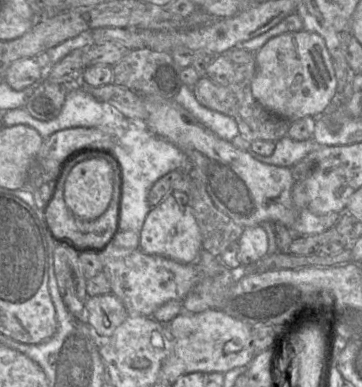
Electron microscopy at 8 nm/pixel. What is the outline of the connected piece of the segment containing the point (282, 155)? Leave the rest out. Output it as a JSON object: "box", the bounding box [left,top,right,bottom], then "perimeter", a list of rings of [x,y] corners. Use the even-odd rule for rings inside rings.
{"box":[250,135,319,167],"perimeter":[[[288,135],[275,142],[275,150],[271,156],[262,156],[252,150],[250,155],[259,162],[278,167],[293,167],[319,145],[313,138],[296,141]]]}

